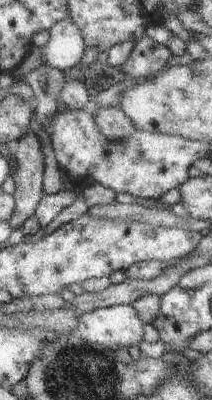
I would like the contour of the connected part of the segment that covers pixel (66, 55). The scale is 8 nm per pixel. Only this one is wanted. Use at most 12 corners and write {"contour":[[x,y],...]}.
{"contour":[[69,20],[50,26],[39,48],[41,64],[63,72],[84,52]]}

